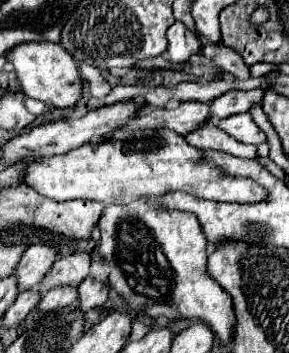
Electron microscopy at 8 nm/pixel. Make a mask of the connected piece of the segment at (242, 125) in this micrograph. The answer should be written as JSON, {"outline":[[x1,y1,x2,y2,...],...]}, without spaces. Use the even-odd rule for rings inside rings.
{"outline":[[247,113,233,115,231,119,221,119,219,121,219,129,223,129,225,133,229,133,233,139,237,139,241,143,261,145,261,143,267,141,265,133,255,125,251,115,247,115]]}

